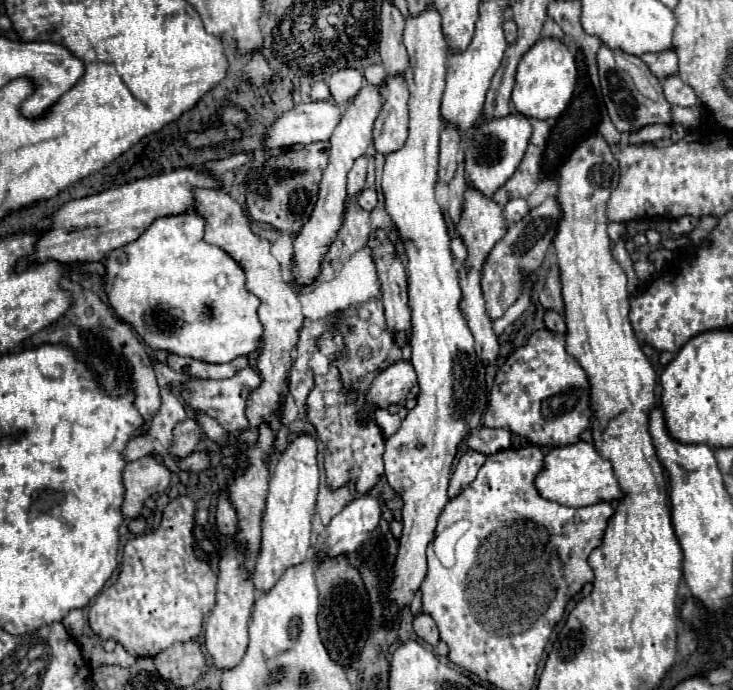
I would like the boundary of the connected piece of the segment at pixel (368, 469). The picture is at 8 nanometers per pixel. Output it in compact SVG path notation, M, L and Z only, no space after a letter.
M330 366L328 374L316 378L316 386L308 396L306 416L314 424L320 440L324 442L324 468L326 468L328 484L332 488L338 488L354 480L356 490L360 494L368 492L384 474L384 464L382 464L384 434L370 418L366 426L360 426L356 422L356 396L348 394L342 388L340 374L334 366Z

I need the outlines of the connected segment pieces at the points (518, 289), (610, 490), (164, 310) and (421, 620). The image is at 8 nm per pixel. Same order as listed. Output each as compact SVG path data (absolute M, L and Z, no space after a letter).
M548 198L538 208L530 210L528 216L524 216L520 222L510 226L506 236L490 250L490 254L486 256L484 268L482 268L482 282L480 282L484 300L486 300L486 312L488 312L490 320L502 318L504 312L522 294L522 272L520 270L534 272L542 264L544 254L556 234L558 218L560 218L558 202L556 202L556 198Z
M582 440L576 444L554 448L546 454L544 470L536 478L536 488L544 498L560 502L564 506L574 506L574 508L590 506L598 502L614 502L624 498L624 492L616 482L610 460L602 458L592 444Z
M196 214L158 218L136 240L110 252L106 294L120 318L134 326L150 348L202 362L232 362L260 346L260 298L246 290L244 268L222 248L204 242L206 220Z
M420 614L418 618L414 618L414 632L418 634L418 638L426 644L430 644L432 648L438 644L438 628L434 624L434 620L428 614Z

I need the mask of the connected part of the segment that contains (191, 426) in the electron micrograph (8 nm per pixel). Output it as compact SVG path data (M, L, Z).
M184 420L174 428L174 442L170 448L170 454L180 460L194 452L196 444L200 442L200 428L196 420Z

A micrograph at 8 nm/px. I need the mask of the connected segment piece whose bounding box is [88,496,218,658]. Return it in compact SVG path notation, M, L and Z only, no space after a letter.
M178 496L164 508L156 532L132 538L124 546L118 580L96 596L88 612L88 624L102 642L112 638L136 658L154 658L176 642L198 638L204 616L216 604L218 574L194 556L194 514L194 500Z

